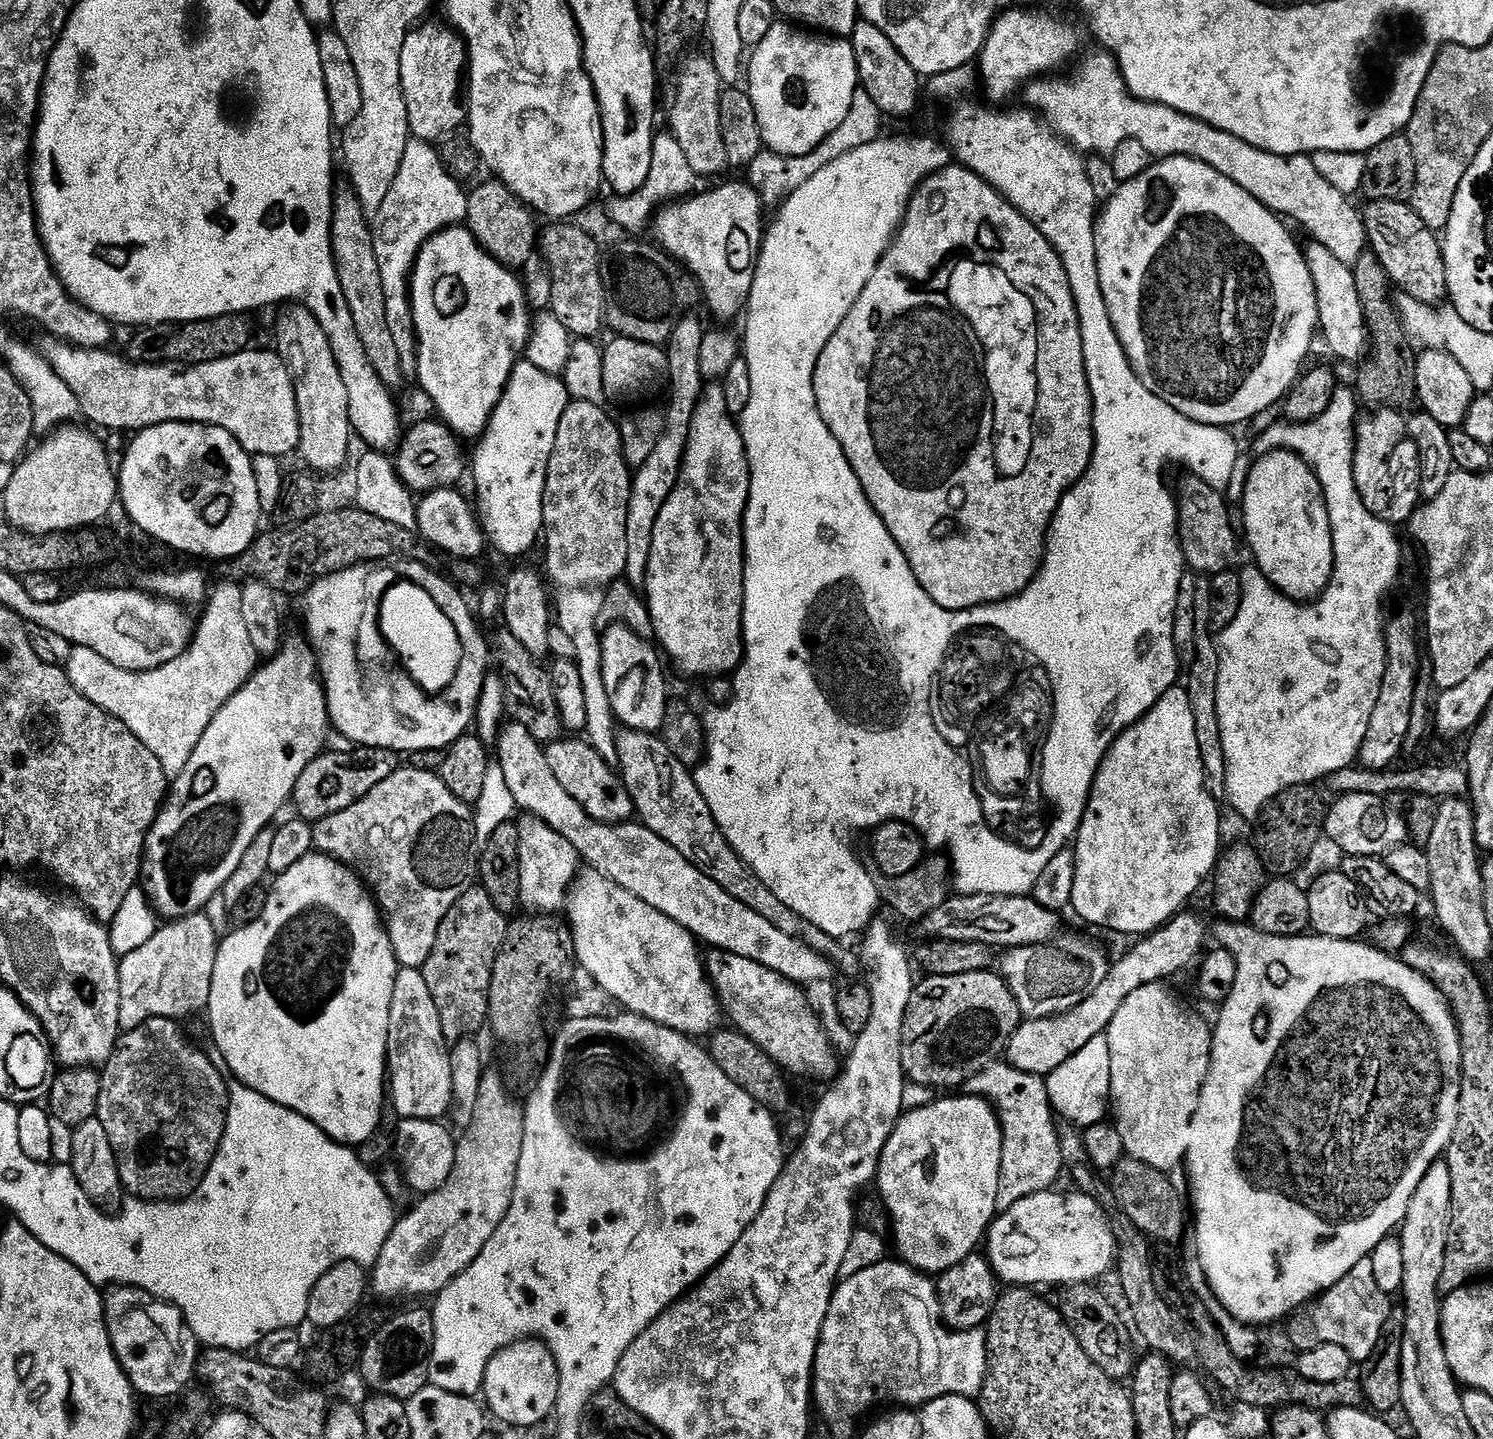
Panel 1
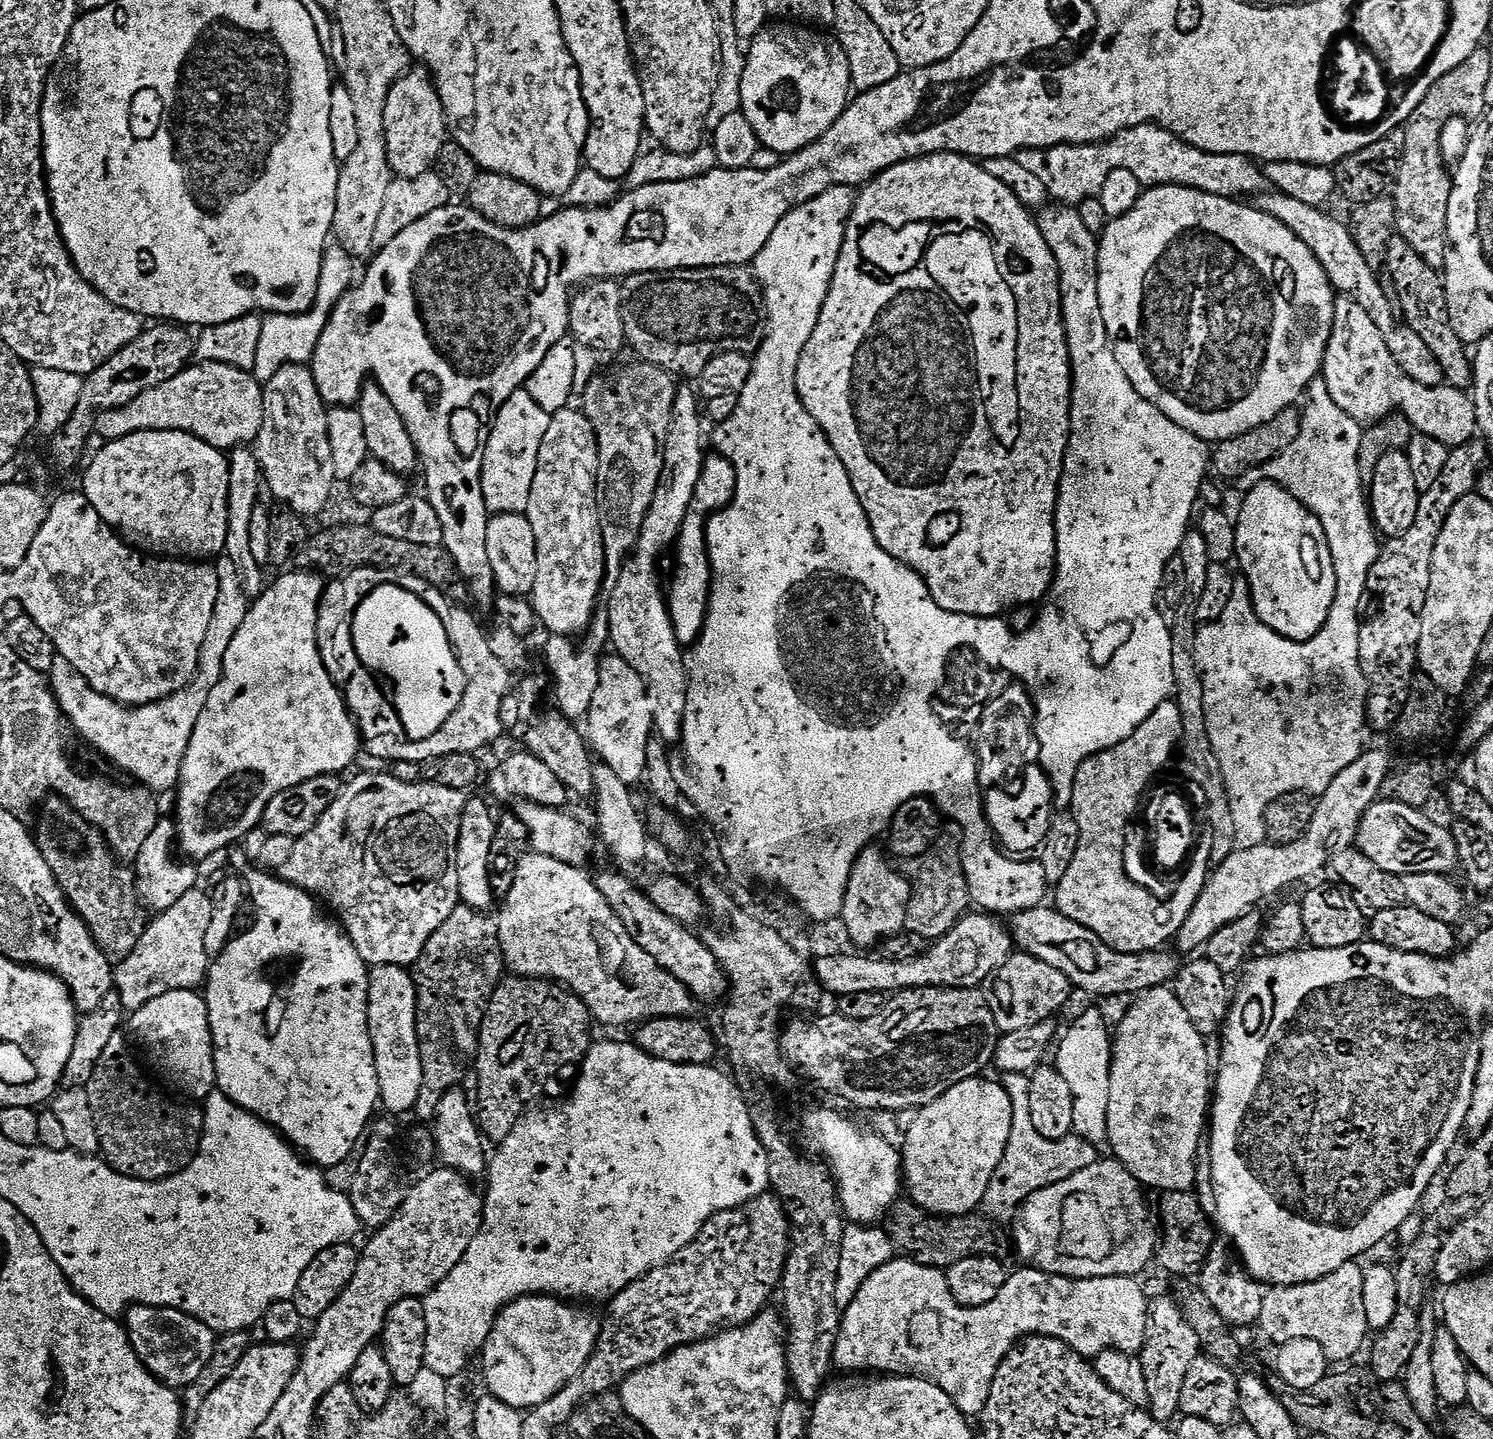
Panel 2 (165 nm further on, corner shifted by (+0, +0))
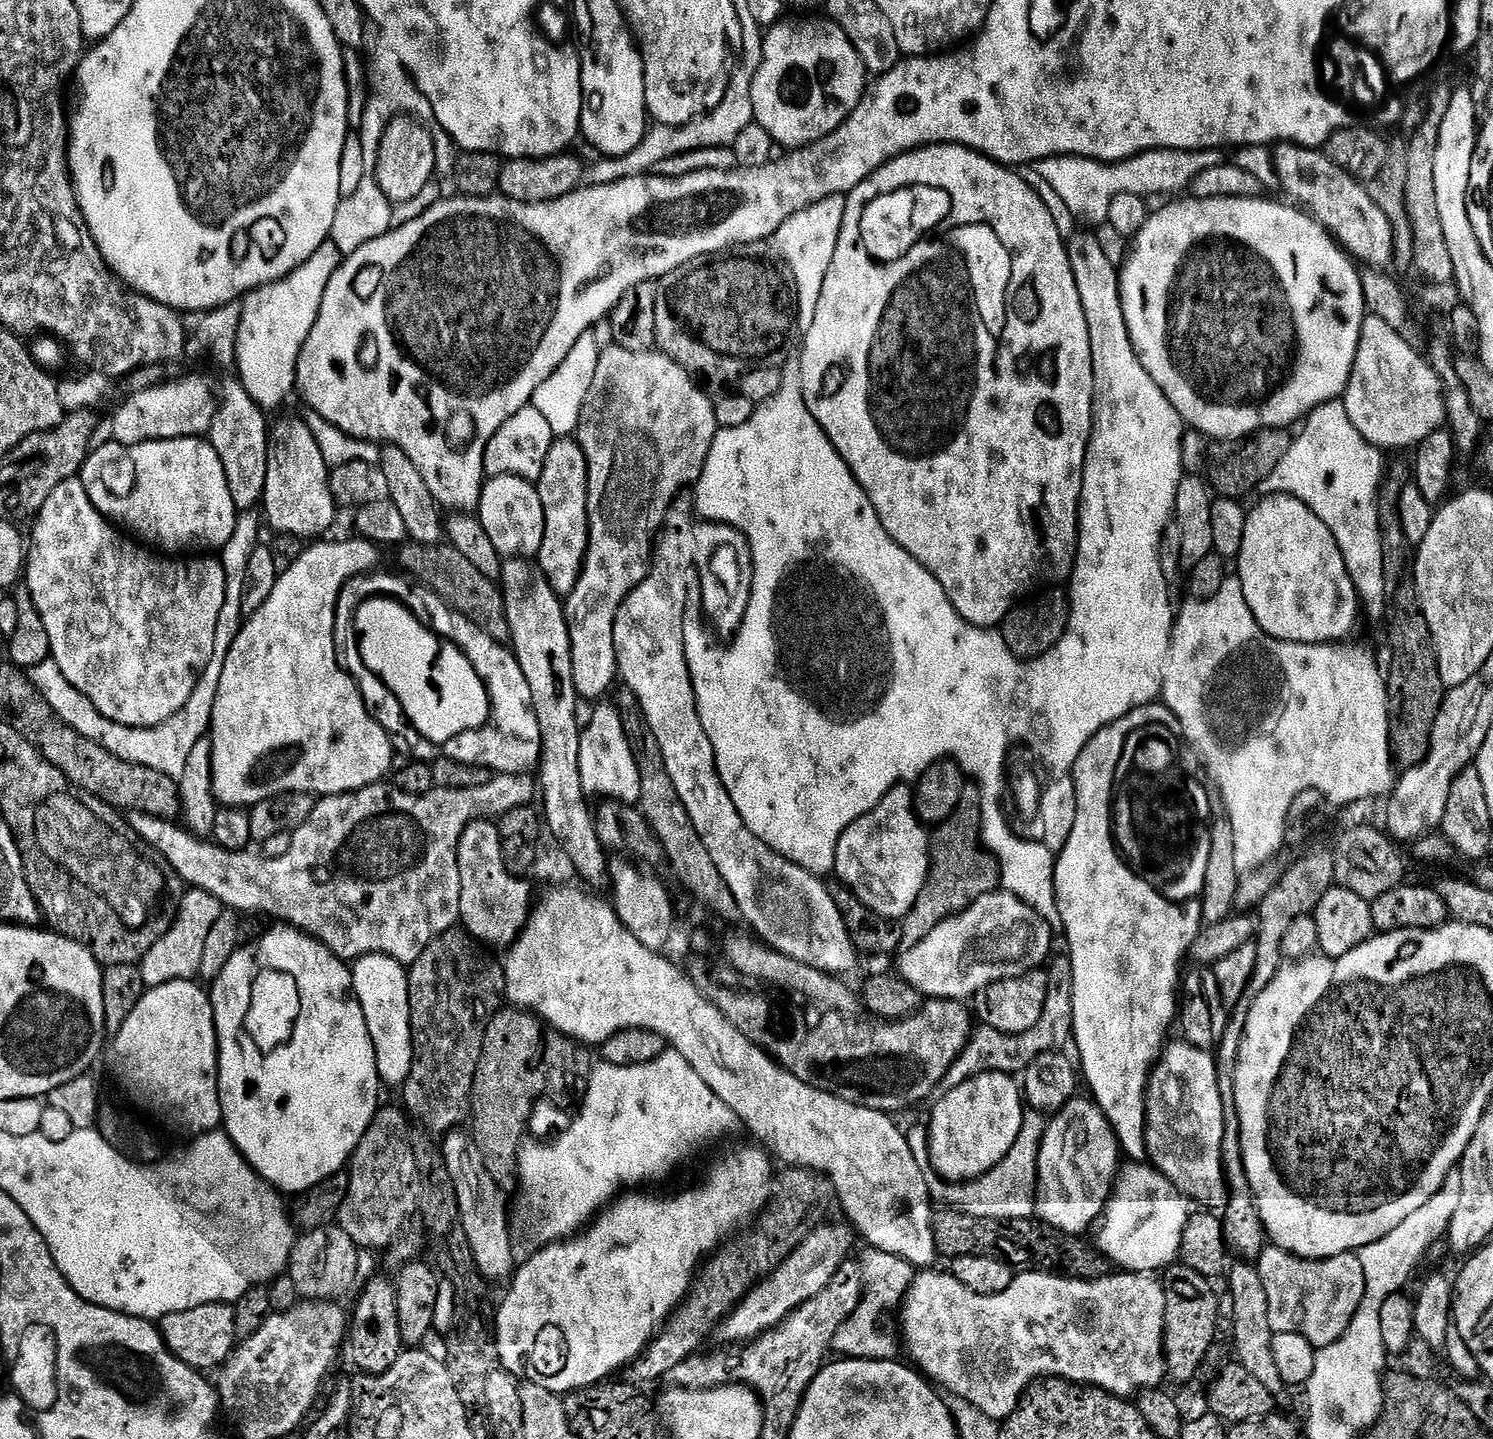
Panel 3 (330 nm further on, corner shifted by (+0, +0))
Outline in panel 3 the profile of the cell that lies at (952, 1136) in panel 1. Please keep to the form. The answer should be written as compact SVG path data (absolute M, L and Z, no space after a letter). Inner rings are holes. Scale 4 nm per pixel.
M977 1072L944 1094L933 1106L932 1121L928 1124L932 1168L941 1181L976 1180L1003 1160L1018 1138L1026 1111L1021 1085L1007 1072Z

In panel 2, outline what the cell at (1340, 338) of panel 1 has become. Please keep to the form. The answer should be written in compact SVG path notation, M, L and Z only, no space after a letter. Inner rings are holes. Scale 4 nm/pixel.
M1337 295L1332 333L1327 354L1324 355L1322 379L1330 390L1332 400L1338 402L1338 406L1342 406L1342 410L1346 410L1346 414L1350 414L1355 420L1375 422L1399 413L1411 422L1419 435L1434 438L1450 450L1462 446L1477 435L1476 408L1472 404L1471 395L1451 386L1424 386L1414 382L1414 378L1407 376L1398 366L1398 362L1394 362L1390 346L1386 346L1386 338L1378 330L1374 318L1370 318L1370 314L1362 310L1362 306L1354 303L1351 296Z

